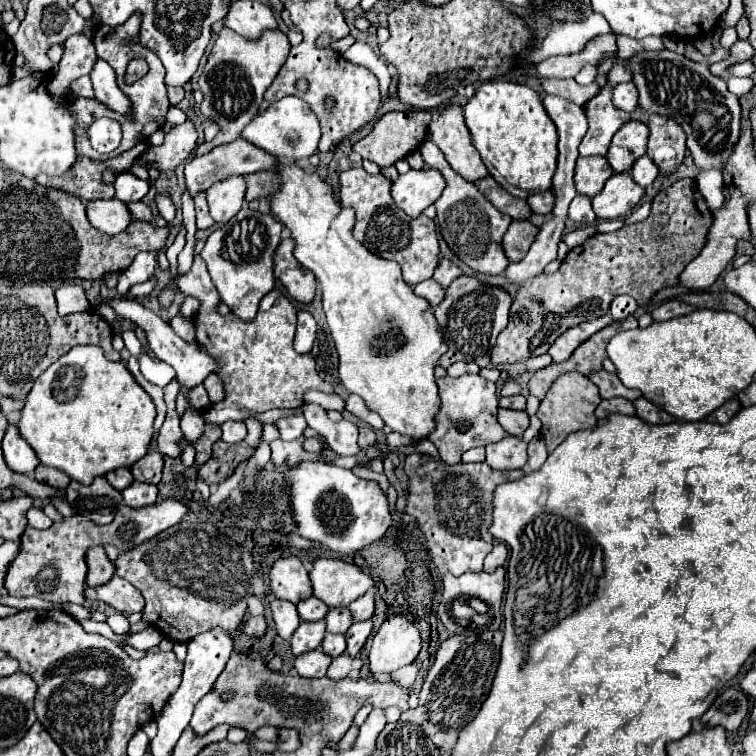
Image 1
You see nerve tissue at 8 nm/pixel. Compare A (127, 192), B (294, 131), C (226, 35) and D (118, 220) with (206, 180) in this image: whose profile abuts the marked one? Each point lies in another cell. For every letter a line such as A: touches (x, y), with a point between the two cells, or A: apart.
A: apart
B: touches (261, 148)
C: touches (228, 142)
D: apart

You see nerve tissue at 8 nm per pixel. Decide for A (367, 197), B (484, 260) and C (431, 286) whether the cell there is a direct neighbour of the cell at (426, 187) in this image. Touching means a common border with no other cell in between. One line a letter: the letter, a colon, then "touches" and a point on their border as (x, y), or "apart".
A: touches (401, 207)
B: touches (443, 178)
C: apart

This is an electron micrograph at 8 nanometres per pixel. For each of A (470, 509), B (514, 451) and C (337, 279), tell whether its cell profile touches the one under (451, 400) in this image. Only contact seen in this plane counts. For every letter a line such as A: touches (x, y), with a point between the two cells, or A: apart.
A: touches (449, 463)
B: touches (495, 441)
C: touches (440, 406)

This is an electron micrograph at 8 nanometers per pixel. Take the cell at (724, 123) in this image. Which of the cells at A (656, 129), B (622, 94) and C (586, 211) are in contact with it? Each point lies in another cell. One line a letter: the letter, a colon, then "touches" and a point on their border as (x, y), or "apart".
A: touches (677, 124)
B: touches (637, 92)
C: apart

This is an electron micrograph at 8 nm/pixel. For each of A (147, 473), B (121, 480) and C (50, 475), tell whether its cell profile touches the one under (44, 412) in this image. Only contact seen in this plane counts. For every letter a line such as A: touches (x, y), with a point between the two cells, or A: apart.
A: touches (140, 458)
B: touches (117, 468)
C: touches (56, 468)

